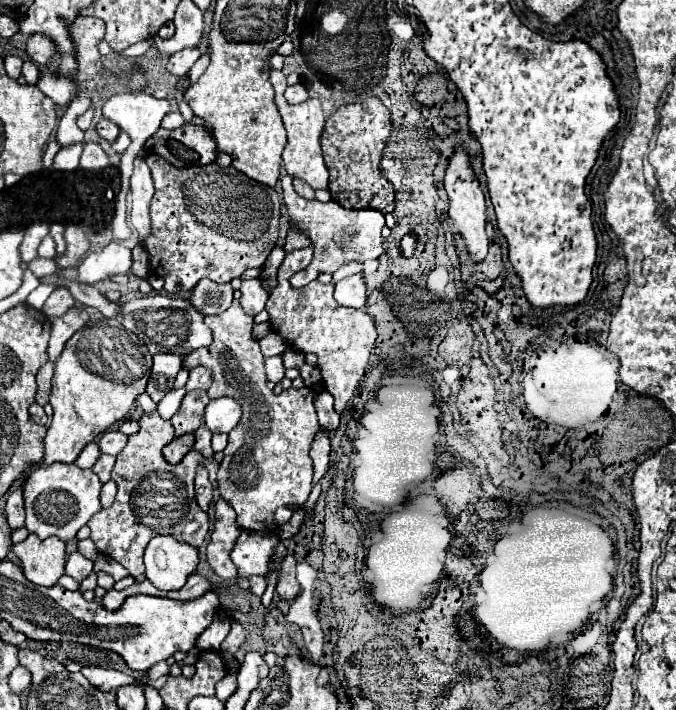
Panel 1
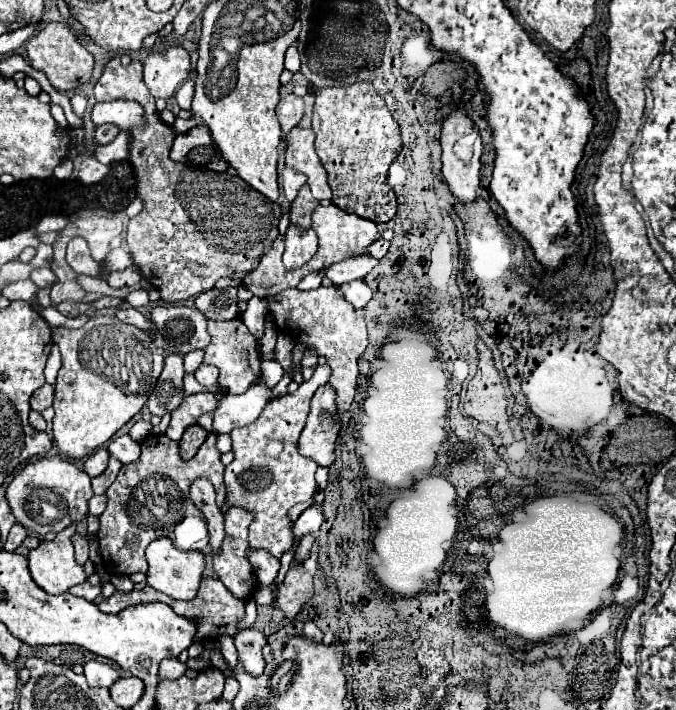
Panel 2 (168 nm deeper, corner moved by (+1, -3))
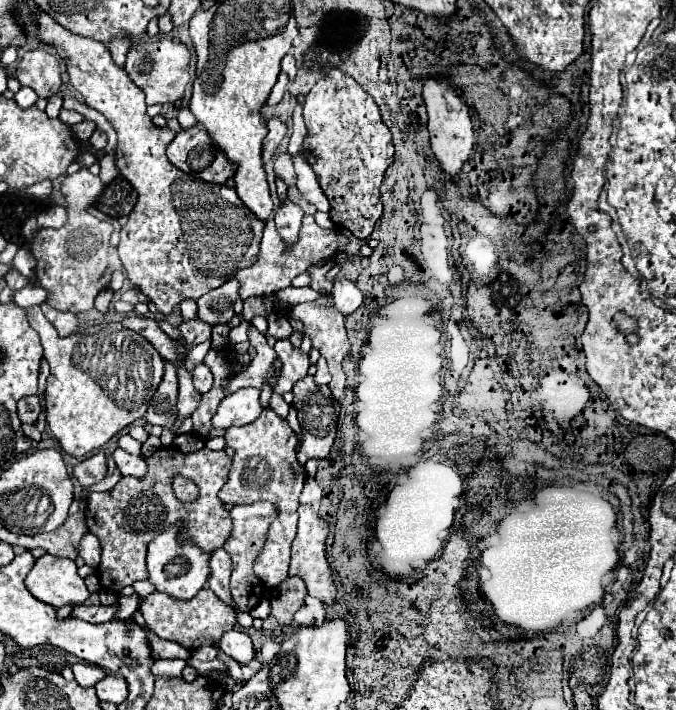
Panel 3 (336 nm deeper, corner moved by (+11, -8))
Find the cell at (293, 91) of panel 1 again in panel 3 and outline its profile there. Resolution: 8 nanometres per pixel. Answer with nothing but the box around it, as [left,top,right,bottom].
[261,118,287,162]

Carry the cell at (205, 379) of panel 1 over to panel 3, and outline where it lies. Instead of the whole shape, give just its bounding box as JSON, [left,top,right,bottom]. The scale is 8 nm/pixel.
[193,364,213,392]

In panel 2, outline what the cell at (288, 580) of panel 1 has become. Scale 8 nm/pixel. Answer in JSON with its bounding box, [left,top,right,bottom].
[277,563,313,617]

